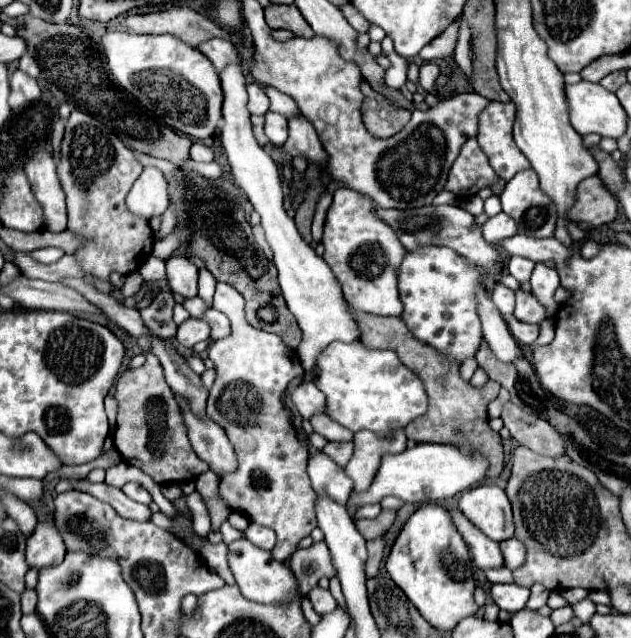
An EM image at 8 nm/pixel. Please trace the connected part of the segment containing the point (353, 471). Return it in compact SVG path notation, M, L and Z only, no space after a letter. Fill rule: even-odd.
M361 430L355 434L353 444L355 444L355 452L353 458L349 460L349 464L345 466L347 476L353 480L355 484L355 492L365 492L371 486L371 480L375 478L377 470L379 470L379 460L383 458L383 454L399 454L405 450L405 432L393 432L387 440L379 440L379 436L375 436L373 432Z

